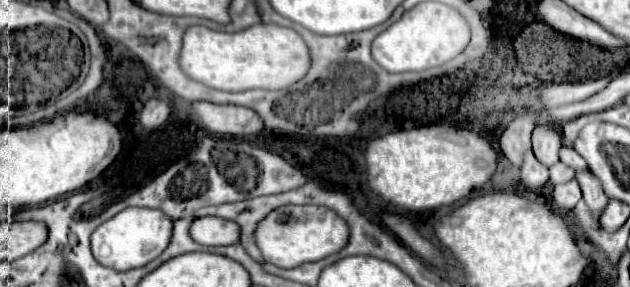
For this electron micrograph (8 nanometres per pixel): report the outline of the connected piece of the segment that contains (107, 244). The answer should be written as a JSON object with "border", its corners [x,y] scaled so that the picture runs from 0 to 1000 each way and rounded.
{"border":[[[198,725],[192,746],[163,774],[144,822],[148,892],[173,934],[208,941],[237,920],[268,857],[275,815],[275,767],[246,725]]]}

